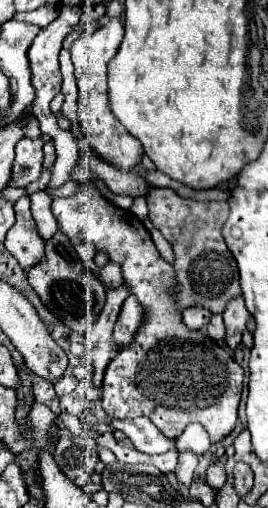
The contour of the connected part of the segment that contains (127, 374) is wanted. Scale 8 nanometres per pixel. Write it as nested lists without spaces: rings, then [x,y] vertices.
[[[93,182],[83,184],[83,188],[69,198],[55,198],[51,208],[63,234],[71,240],[79,238],[87,242],[97,252],[105,252],[109,260],[121,264],[131,294],[147,308],[147,322],[105,370],[101,386],[103,410],[119,420],[147,416],[167,438],[181,436],[191,422],[203,424],[213,442],[229,436],[237,424],[243,368],[233,360],[229,350],[217,344],[203,344],[199,340],[207,338],[203,332],[183,326],[181,312],[177,312],[173,298],[167,294],[175,284],[173,268],[157,252],[143,222],[133,212],[107,202]]]

